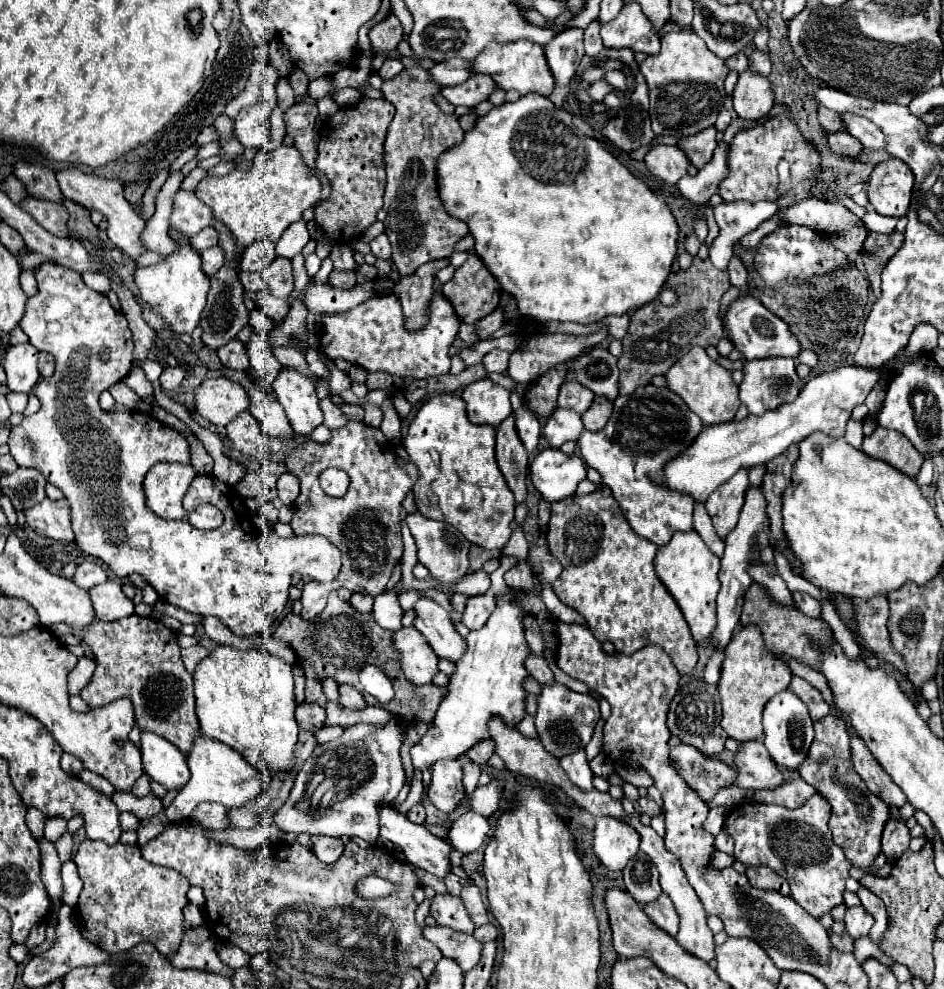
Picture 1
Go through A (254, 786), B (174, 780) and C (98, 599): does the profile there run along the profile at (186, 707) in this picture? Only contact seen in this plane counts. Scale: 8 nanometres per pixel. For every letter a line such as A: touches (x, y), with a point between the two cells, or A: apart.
A: touches (193, 746)
B: touches (166, 740)
C: touches (116, 620)

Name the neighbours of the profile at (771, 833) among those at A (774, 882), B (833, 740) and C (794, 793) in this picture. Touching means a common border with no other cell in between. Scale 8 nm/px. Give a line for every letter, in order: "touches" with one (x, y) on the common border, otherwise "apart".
A: touches (774, 872)
B: touches (830, 829)
C: touches (785, 806)

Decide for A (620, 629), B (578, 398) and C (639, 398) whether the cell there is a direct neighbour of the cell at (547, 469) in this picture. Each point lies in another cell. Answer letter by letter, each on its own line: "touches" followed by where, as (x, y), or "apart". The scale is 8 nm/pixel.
A: touches (563, 498)
B: apart
C: touches (584, 460)

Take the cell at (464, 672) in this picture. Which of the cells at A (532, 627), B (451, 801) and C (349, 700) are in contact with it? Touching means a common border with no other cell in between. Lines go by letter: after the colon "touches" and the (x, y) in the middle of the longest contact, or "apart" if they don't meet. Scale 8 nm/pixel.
A: touches (524, 633)
B: touches (444, 758)
C: apart

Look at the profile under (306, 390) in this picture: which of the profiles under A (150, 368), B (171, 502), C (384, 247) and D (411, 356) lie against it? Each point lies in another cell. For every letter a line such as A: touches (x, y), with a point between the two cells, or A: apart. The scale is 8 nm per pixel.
A: apart
B: apart
C: apart
D: apart

